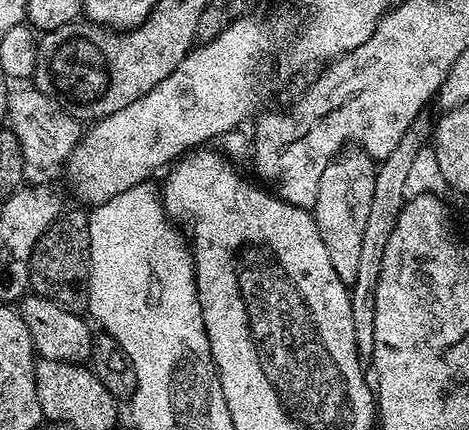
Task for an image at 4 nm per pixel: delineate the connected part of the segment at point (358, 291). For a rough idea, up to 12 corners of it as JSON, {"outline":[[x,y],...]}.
{"outline":[[420,116],[376,169],[360,265],[350,289],[359,357],[375,346],[385,246],[407,201],[409,171],[430,141]]}

